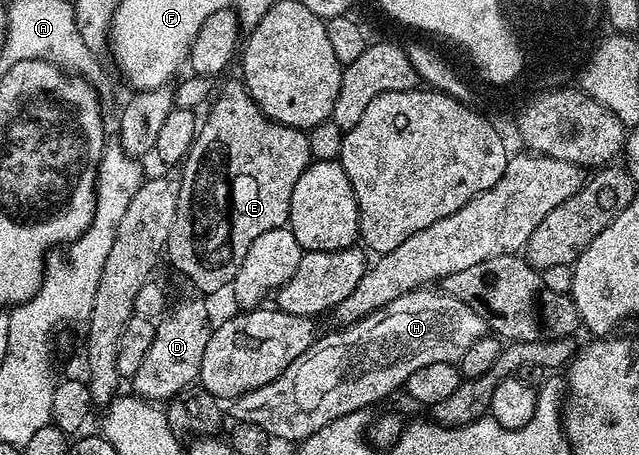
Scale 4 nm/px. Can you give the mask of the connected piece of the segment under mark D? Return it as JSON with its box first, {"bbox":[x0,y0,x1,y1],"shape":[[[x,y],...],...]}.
{"bbox":[131,300,211,402],"shape":[[[181,300],[170,316],[164,316],[155,327],[155,338],[151,350],[147,350],[147,358],[143,358],[143,366],[131,377],[132,391],[150,402],[168,402],[182,395],[188,389],[185,387],[200,377],[203,350],[207,350],[211,331],[209,312],[201,300]]]}

